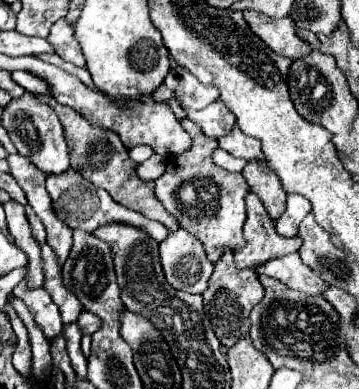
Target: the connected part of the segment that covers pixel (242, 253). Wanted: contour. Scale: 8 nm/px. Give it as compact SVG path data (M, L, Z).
M251 190L245 196L247 204L247 220L245 220L245 240L247 244L235 250L235 260L239 268L253 268L271 260L273 256L283 256L289 252L297 252L301 248L301 238L285 238L275 230L273 220L267 216L267 210L257 194Z

